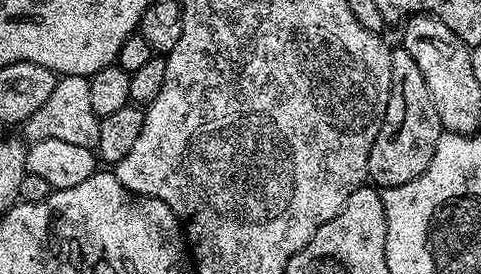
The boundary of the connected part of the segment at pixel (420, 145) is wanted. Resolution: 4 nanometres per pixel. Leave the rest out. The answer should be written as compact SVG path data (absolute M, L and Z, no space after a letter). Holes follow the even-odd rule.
M404 48L393 50L391 68L409 70L409 136L401 136L403 132L387 134L387 128L379 128L379 136L375 136L375 144L369 157L368 181L378 188L407 184L421 175L431 164L435 144L439 144L443 127L439 120L439 112L435 112L435 100L431 100L431 92L427 88L427 80L423 80L423 72L419 72L419 64ZM409 138L409 144L405 144Z

